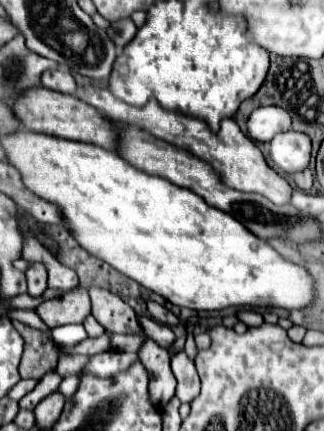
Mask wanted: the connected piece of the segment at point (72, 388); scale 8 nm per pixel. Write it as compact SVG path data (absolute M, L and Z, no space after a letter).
M75 374L75 376L69 376L69 378L63 378L63 382L59 384L59 394L63 394L63 398L65 398L65 402L69 402L71 398L73 398L73 394L77 392L77 386L79 386L79 382L81 382L81 378Z

